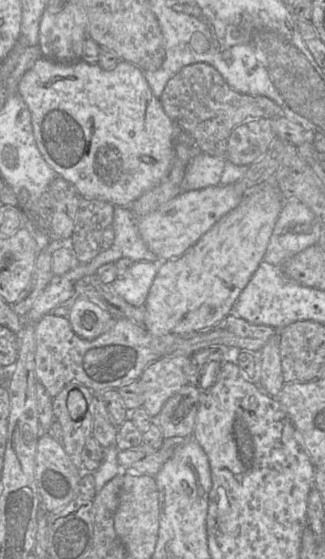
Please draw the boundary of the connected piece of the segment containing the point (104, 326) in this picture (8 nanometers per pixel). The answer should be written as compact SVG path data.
M76 297L67 316L70 325L79 337L93 340L107 332L115 318L85 297Z

